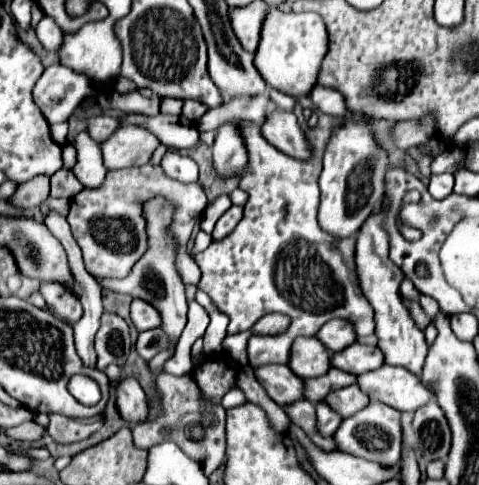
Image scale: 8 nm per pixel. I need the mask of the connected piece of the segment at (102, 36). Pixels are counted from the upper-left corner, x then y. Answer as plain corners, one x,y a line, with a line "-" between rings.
112,17
88,23
78,33
66,35
64,45
60,49
60,63
62,65
70,67
72,71
82,71
88,79
96,81
106,91
114,89
112,85
116,83
116,79
120,75
120,65
122,65
122,45
114,33
114,23
116,21

